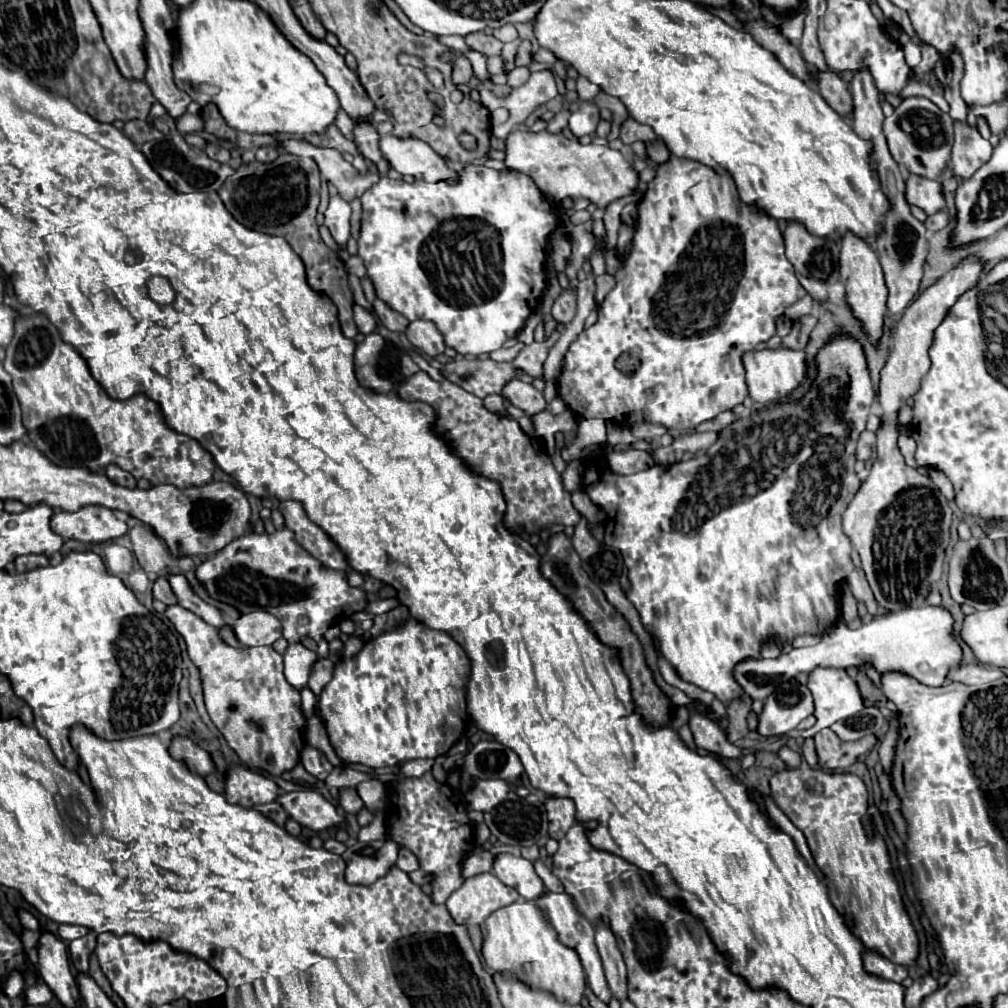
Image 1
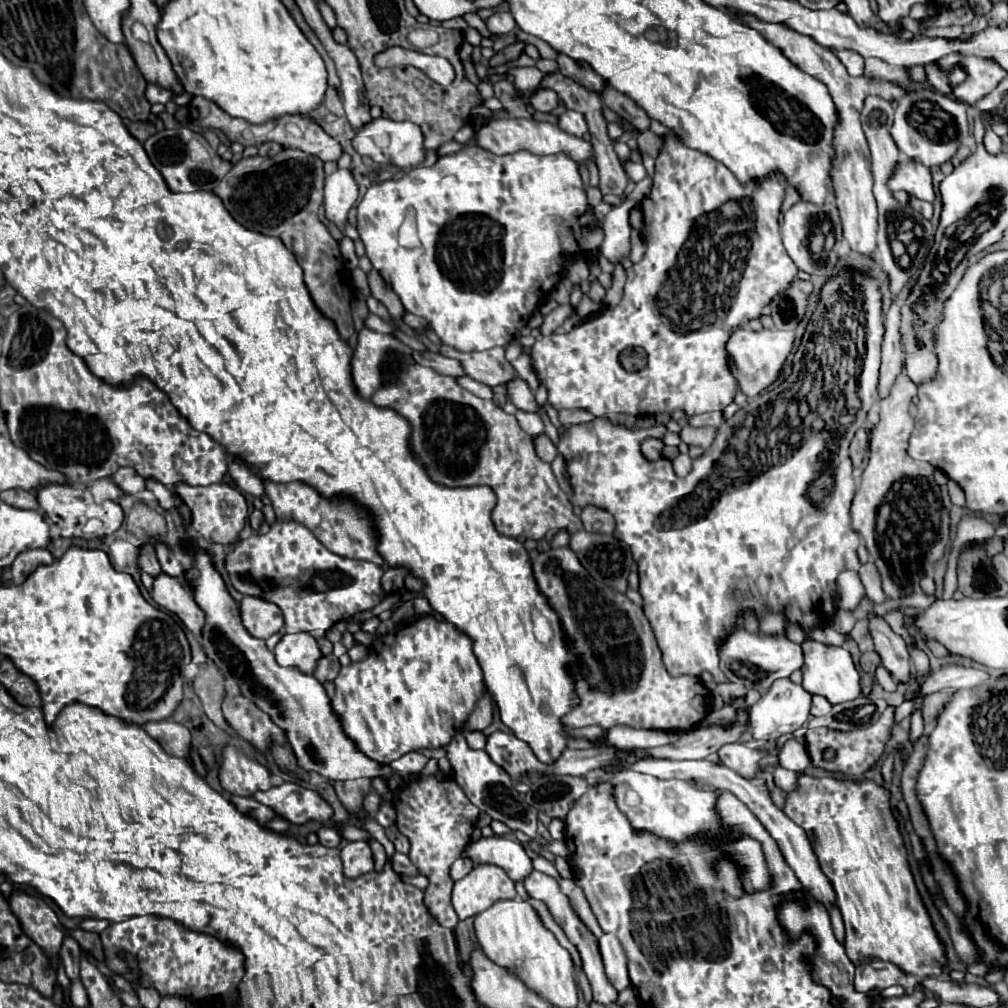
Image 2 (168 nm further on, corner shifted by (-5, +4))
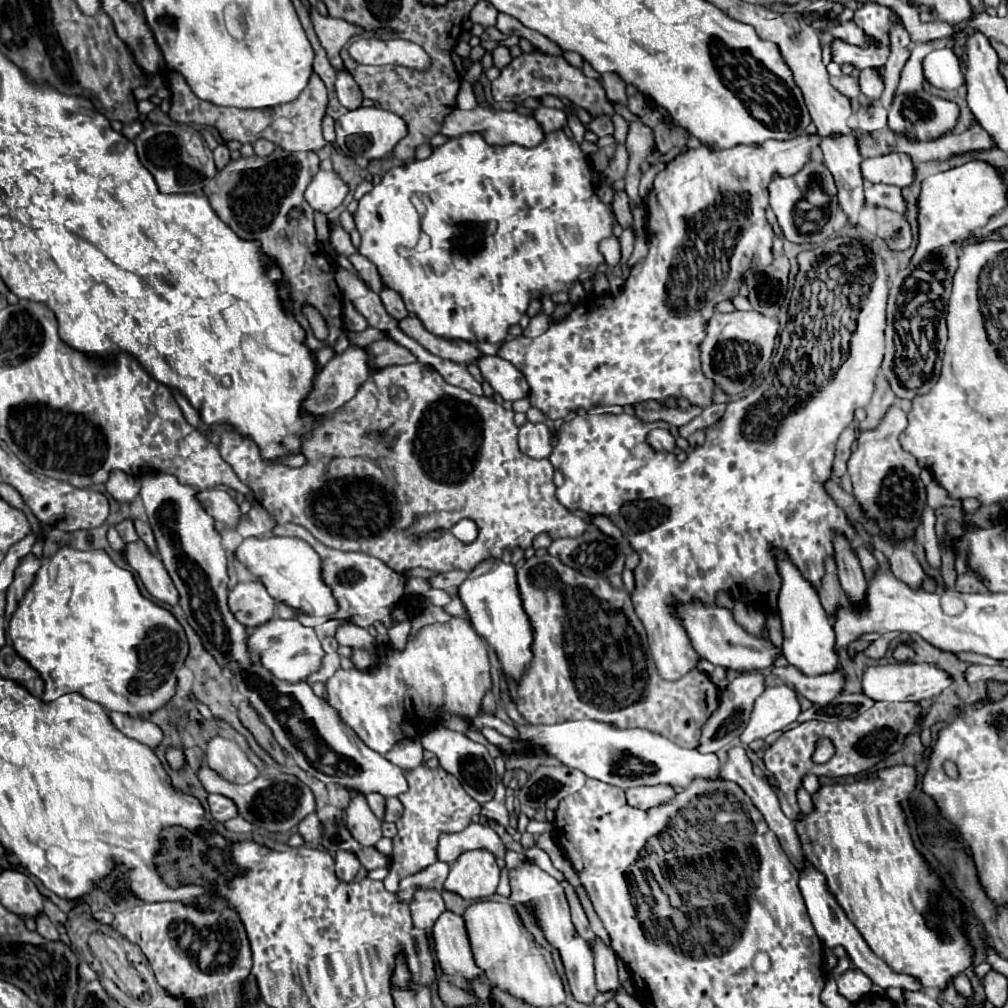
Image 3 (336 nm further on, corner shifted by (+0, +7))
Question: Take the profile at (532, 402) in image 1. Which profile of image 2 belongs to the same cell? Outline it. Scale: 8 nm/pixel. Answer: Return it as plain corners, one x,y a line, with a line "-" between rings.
441,344
439,352
447,358
457,358
461,362
461,368
467,376
471,376
477,382
483,382
487,386
497,386
497,384
505,384
511,378
515,378
515,370
513,366
505,360
505,354
501,348
493,348
493,350
485,350
485,352
469,352
463,354
451,346

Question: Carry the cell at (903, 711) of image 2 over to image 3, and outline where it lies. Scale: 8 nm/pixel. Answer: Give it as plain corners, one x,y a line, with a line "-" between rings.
894,663
894,665
878,665
870,667
864,673
862,689
874,701
910,701
920,703
922,699
932,699
940,695
940,691
926,691
926,689
946,689
952,685
952,677
930,663

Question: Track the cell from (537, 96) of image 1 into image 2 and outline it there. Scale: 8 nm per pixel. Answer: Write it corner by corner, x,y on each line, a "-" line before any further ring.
539,90
535,96
531,96
531,106
539,112
551,112
559,104
559,98
553,90

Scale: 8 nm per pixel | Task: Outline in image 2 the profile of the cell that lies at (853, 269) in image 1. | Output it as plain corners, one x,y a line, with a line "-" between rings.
737,12
737,18
747,24
749,28
755,28
767,42
773,46
781,48
783,54
803,72
811,74
819,82
823,82
837,106
837,130
833,130
833,192
835,192
835,202
841,214
843,222
843,236
847,238
849,246
855,252
863,252
867,256
873,254
875,250
875,240
877,240
877,204
873,195
874,179
871,168
871,154
869,146
865,140
865,134
861,130
859,114
863,108
863,100
869,94
881,94
889,100
899,100
905,90
901,86
895,86
893,82
877,80
877,78
853,78
847,74
845,66
837,58
837,54
831,48
825,48
817,44
813,38
805,34
797,34
795,30
789,30
785,24
773,24
773,22
761,22
753,14
741,14

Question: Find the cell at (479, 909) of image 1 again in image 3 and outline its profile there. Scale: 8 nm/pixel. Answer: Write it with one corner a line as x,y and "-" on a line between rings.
466,851
452,863
444,889
462,899
480,901
496,893
498,879
500,869
490,851

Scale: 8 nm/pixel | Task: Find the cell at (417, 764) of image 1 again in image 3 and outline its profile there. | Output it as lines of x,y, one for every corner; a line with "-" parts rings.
404,739
404,741
396,743
396,747
392,747
392,751
388,751
384,757
390,763
398,765
400,769
410,771
410,769
416,769
424,763
422,753
424,753
424,749
418,739

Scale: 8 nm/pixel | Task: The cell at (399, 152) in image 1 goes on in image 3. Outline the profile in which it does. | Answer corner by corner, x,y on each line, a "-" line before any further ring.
358,107
354,111
348,111
336,121
336,143
342,151
350,153
352,157
360,155
366,159
384,159
390,157
394,147
400,139
408,135
408,127
404,119
400,119
396,113
384,111
380,107

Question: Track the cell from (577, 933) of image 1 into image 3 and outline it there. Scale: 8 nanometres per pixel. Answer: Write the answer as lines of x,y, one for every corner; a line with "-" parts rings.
522,863
520,867
510,871
510,887
512,887
512,895
510,901
514,903
528,903
546,935
546,939
558,947
562,961
564,961
564,969
566,969
566,977
570,983
570,991
574,995
576,1001
592,1005
594,997
600,993
596,987
596,979
594,979
594,955
590,945
576,933
572,921
570,921
570,911
568,911
568,901
564,897
564,889
562,885
550,877
546,871
542,871
538,865
534,863

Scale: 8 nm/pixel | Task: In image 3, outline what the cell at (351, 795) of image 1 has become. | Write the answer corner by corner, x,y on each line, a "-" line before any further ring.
368,793
366,799
368,799
368,805
374,811
374,815
382,819
382,815
384,815
384,797
380,793

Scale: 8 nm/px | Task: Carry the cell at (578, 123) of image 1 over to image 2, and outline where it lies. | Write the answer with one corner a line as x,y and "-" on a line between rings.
573,110
563,112
563,114
557,118
557,124
559,124
561,130
565,130
567,134
573,134
573,136
583,136
583,134
587,132
585,116
579,114
579,112
573,112

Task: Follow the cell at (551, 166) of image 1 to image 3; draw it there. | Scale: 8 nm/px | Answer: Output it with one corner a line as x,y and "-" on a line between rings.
476,107
470,111
452,109
448,119
444,119
442,133
446,137
460,137
464,133
480,133
488,145
522,145
522,147
538,147
544,141
544,131
534,117
520,115
516,111
494,111
490,107

